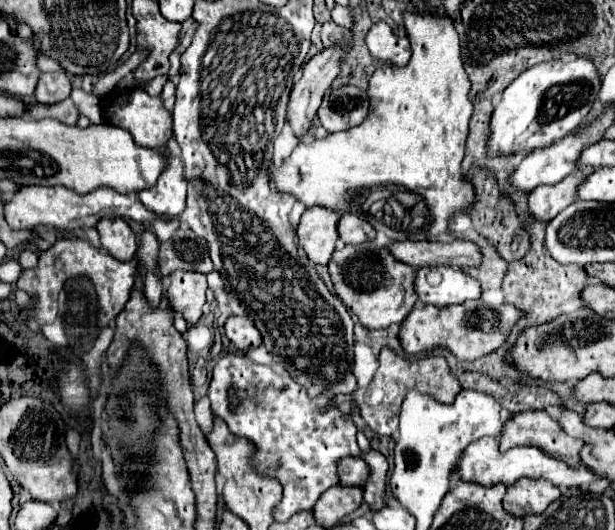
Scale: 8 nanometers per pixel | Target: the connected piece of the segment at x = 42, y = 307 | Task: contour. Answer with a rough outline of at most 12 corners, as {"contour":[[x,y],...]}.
{"contour":[[60,239],[16,286],[36,297],[32,331],[60,317],[64,283],[88,277],[102,331],[124,309],[138,259]]}

